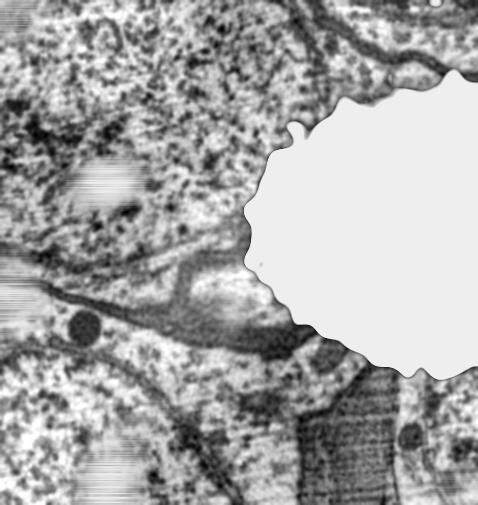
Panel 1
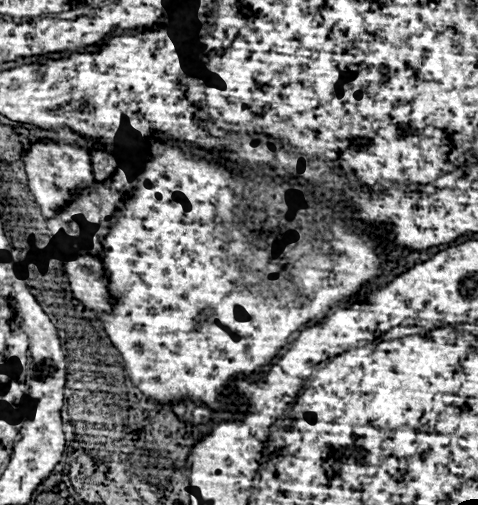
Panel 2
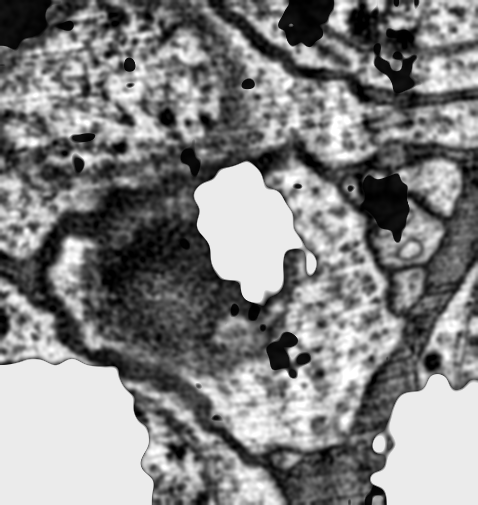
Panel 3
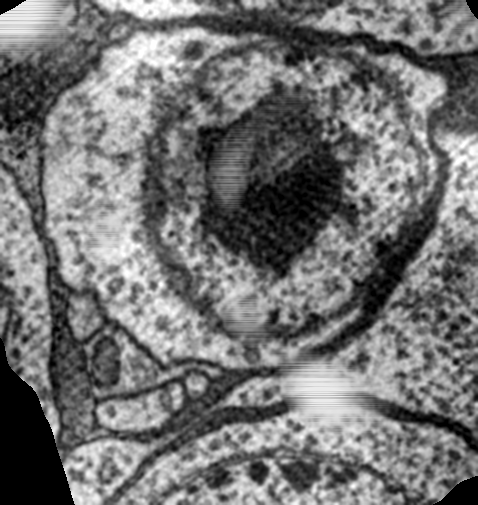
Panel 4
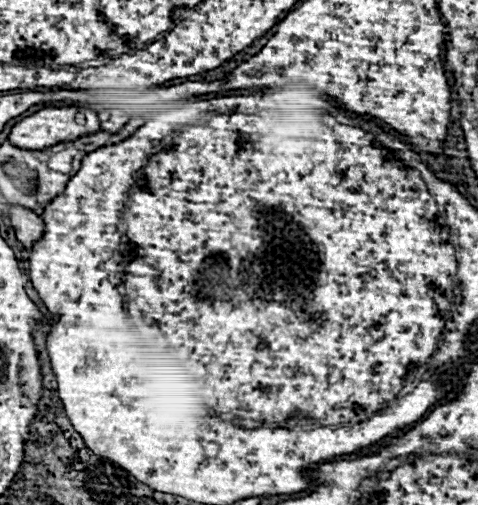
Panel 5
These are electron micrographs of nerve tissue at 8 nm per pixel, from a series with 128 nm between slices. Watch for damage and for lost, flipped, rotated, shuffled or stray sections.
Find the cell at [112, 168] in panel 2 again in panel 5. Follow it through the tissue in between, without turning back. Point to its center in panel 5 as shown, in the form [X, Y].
[111, 121]

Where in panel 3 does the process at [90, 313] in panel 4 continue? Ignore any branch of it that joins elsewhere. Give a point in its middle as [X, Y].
[409, 283]

